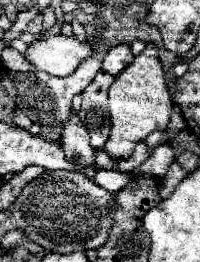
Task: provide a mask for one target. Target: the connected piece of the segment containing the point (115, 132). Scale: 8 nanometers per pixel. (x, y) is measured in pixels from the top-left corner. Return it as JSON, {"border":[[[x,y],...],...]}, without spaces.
{"border":[[[145,47],[135,61],[115,77],[115,83],[109,89],[109,109],[111,109],[111,135],[105,143],[105,153],[117,161],[127,159],[135,145],[143,141],[153,131],[163,131],[171,117],[171,99],[165,83],[163,67],[157,59],[155,47]]]}

